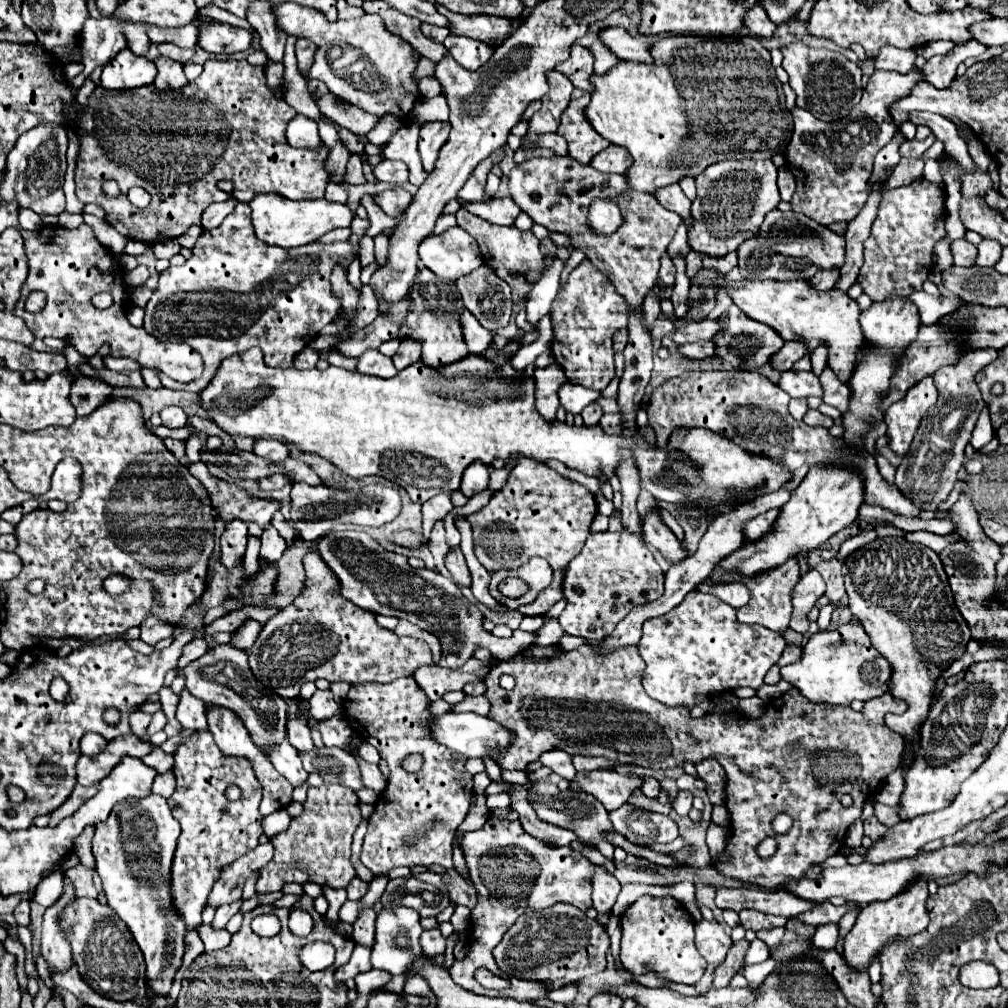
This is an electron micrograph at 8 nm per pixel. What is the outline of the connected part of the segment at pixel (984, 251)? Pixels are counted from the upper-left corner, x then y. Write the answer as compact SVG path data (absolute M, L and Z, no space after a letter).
M982 240L978 244L978 260L976 260L976 266L994 266L998 260L1000 260L1000 254L1002 254L1002 246L996 242L996 240Z

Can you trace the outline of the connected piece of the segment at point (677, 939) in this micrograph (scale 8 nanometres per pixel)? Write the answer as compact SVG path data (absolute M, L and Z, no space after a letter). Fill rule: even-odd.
M670 896L638 898L620 916L620 928L620 960L622 966L632 974L654 970L666 980L680 984L696 984L706 970L706 960L698 954L694 946L694 918L678 900Z

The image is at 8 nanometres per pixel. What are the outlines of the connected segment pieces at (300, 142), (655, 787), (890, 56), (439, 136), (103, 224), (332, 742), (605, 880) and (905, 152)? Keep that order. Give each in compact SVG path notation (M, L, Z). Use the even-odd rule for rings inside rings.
M296 114L292 118L292 122L288 124L288 142L294 148L304 148L304 150L312 150L312 152L320 152L324 148L324 142L318 134L318 124L316 120L304 116L304 114Z
M628 774L628 776L642 780L640 790L642 790L646 796L650 796L650 798L656 798L656 796L658 796L658 792L660 792L660 780L656 780L654 776L638 776L638 774Z
M884 46L878 58L874 60L874 64L880 70L894 70L900 74L908 74L914 68L914 60L916 60L914 50L900 50L900 48Z
M426 122L420 126L418 152L426 172L434 170L438 150L442 148L442 142L446 142L448 134L450 134L450 122Z
M84 214L84 222L94 230L98 242L106 248L112 248L114 252L122 254L128 238L122 238L114 228L110 228L110 224L102 218L96 218L96 216L90 216L90 214Z
M306 708L306 720L308 720L308 728L310 730L318 730L322 734L322 742L326 746L338 746L338 748L346 748L346 744L350 742L352 736L352 728L344 718L328 718L328 720L314 720L310 714L310 708Z
M594 864L594 878L592 878L592 900L594 900L594 908L598 912L610 912L616 896L620 892L620 882L614 878L614 874L610 874L604 866Z
M931 134L925 141L917 141L916 139L905 141L899 148L899 154L906 158L921 158L936 140L935 135Z

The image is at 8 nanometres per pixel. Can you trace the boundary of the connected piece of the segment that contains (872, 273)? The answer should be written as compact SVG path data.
M912 182L884 192L872 232L864 242L864 266L858 274L862 290L872 300L886 300L890 294L906 298L912 292L922 290L934 264L932 248L946 234L944 200L944 192L930 182Z

